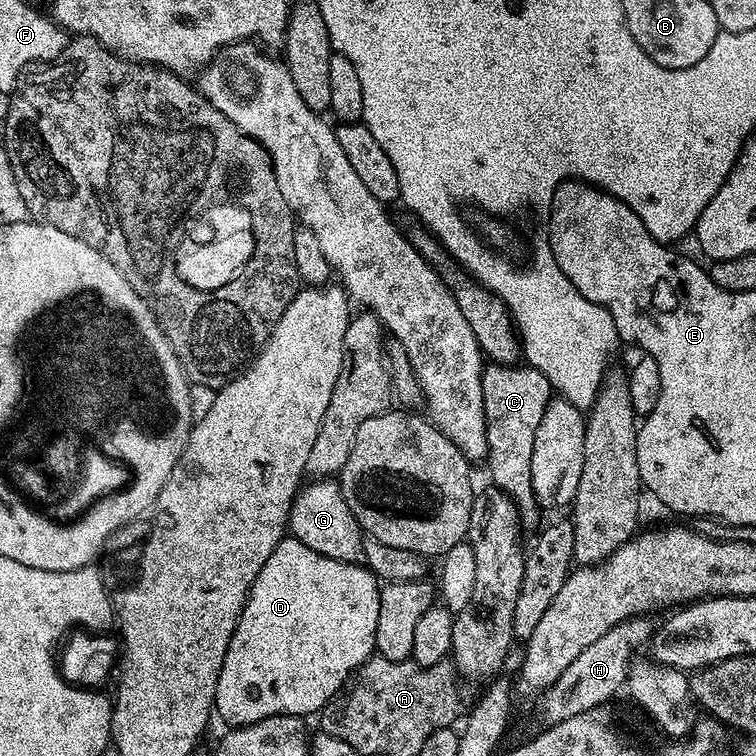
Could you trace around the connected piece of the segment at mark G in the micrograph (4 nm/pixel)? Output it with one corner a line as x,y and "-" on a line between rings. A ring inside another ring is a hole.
316,478
308,483
305,483
292,499
292,509
288,515
288,532
291,539
302,542
302,546
310,546
310,550
318,550
318,554
326,558
334,558
347,564
357,563
364,554
365,533
354,518
350,506
346,506
346,498
342,498
339,483
332,478

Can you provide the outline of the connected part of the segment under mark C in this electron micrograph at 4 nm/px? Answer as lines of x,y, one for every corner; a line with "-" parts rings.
489,363
482,374
482,398
488,443
486,465
492,475
491,483
516,503
523,527
535,529
538,503
531,486
531,454
535,431
547,404
554,398
552,383
538,370
527,366

